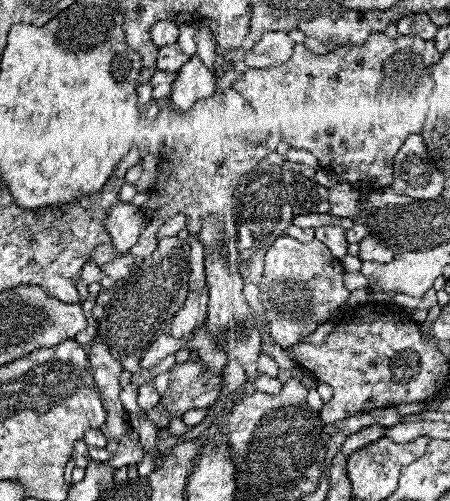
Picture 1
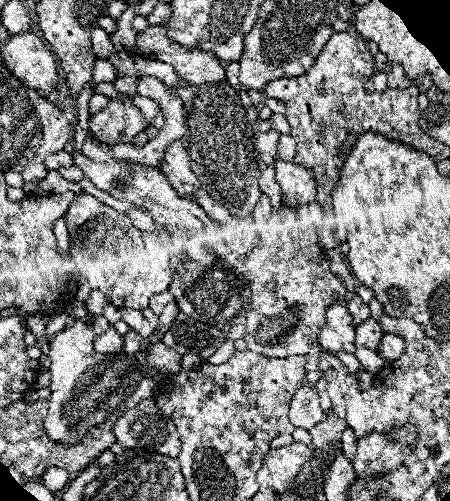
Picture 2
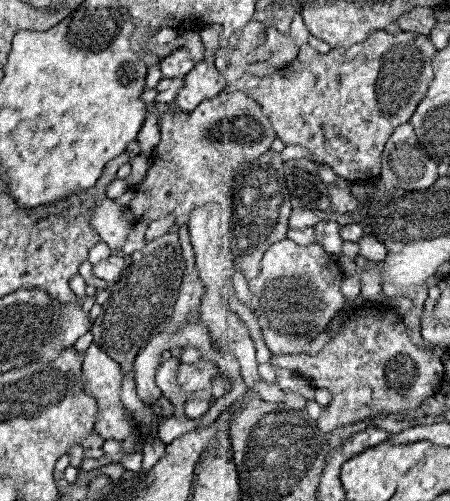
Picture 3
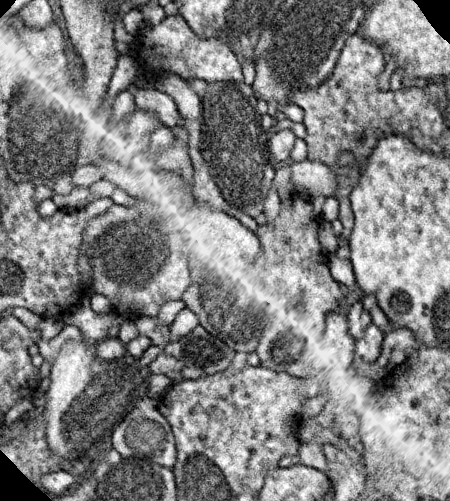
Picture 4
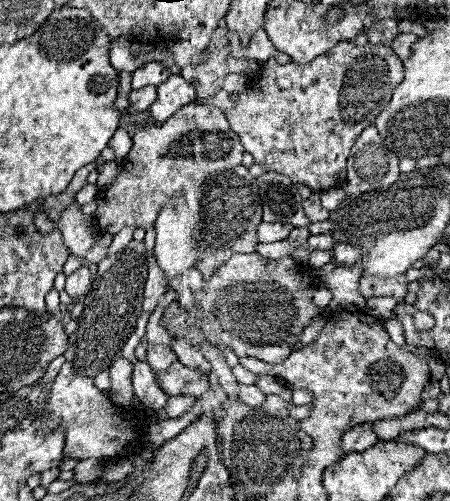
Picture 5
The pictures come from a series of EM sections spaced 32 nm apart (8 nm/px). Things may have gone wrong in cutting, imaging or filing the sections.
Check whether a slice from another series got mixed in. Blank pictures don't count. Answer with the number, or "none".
none

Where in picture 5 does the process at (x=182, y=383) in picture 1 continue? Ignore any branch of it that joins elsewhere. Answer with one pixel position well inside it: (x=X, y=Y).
(x=183, y=380)

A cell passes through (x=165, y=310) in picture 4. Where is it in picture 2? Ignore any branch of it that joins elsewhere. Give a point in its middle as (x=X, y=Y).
(x=158, y=301)

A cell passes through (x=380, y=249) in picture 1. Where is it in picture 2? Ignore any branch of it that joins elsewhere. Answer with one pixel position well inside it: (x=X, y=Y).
(x=111, y=341)

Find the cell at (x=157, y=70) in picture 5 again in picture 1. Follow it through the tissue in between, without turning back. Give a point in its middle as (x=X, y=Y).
(x=170, y=58)

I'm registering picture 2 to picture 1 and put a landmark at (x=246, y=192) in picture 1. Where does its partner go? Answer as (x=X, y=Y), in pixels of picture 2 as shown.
(x=234, y=290)

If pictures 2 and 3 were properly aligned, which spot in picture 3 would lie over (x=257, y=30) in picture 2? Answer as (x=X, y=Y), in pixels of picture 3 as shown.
(x=39, y=351)

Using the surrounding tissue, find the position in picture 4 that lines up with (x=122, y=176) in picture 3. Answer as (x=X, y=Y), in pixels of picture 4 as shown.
(x=333, y=222)

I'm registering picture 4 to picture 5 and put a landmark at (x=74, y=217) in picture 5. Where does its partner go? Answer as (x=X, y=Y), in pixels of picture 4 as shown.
(x=326, y=184)

